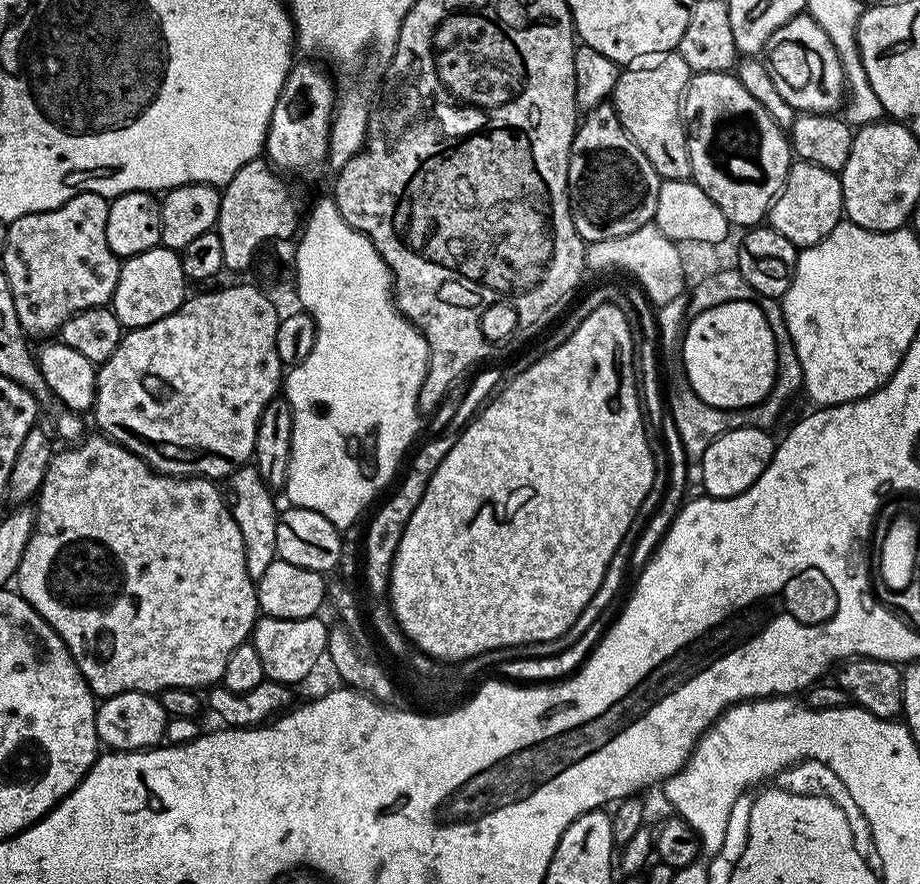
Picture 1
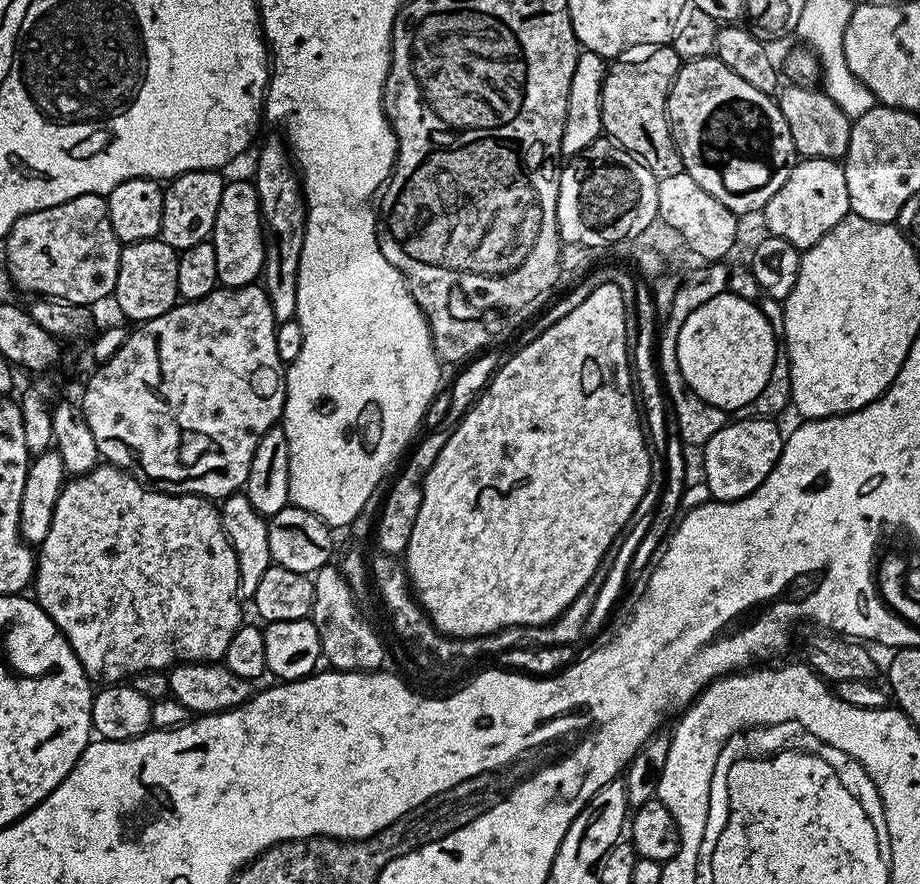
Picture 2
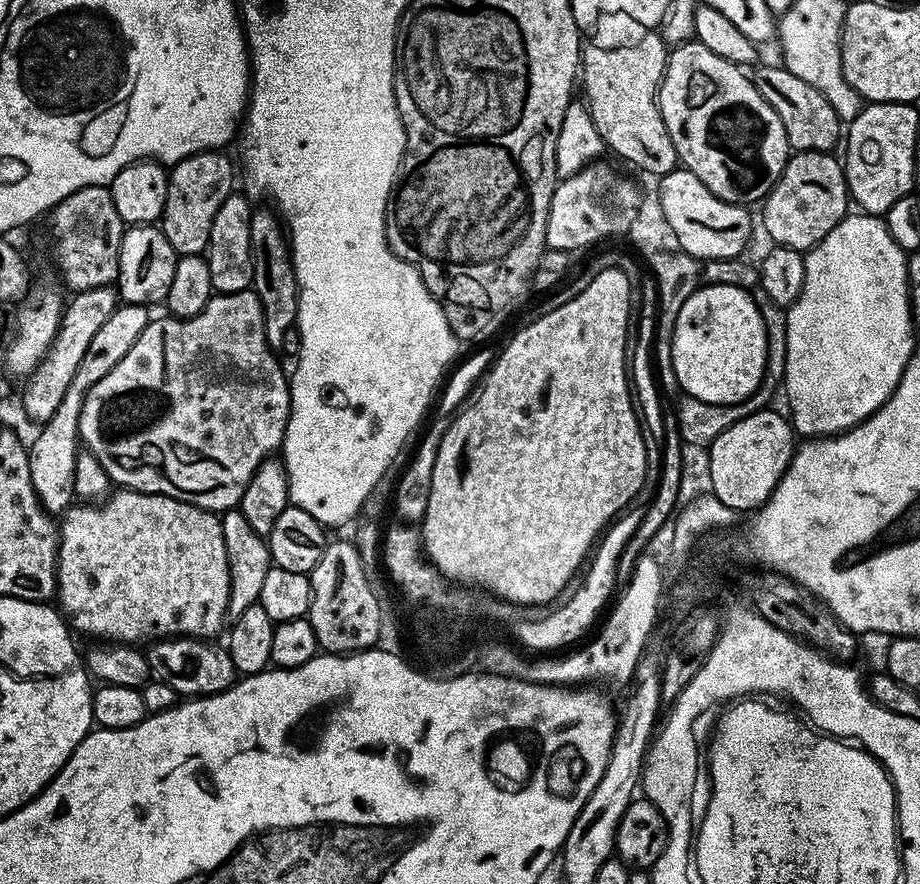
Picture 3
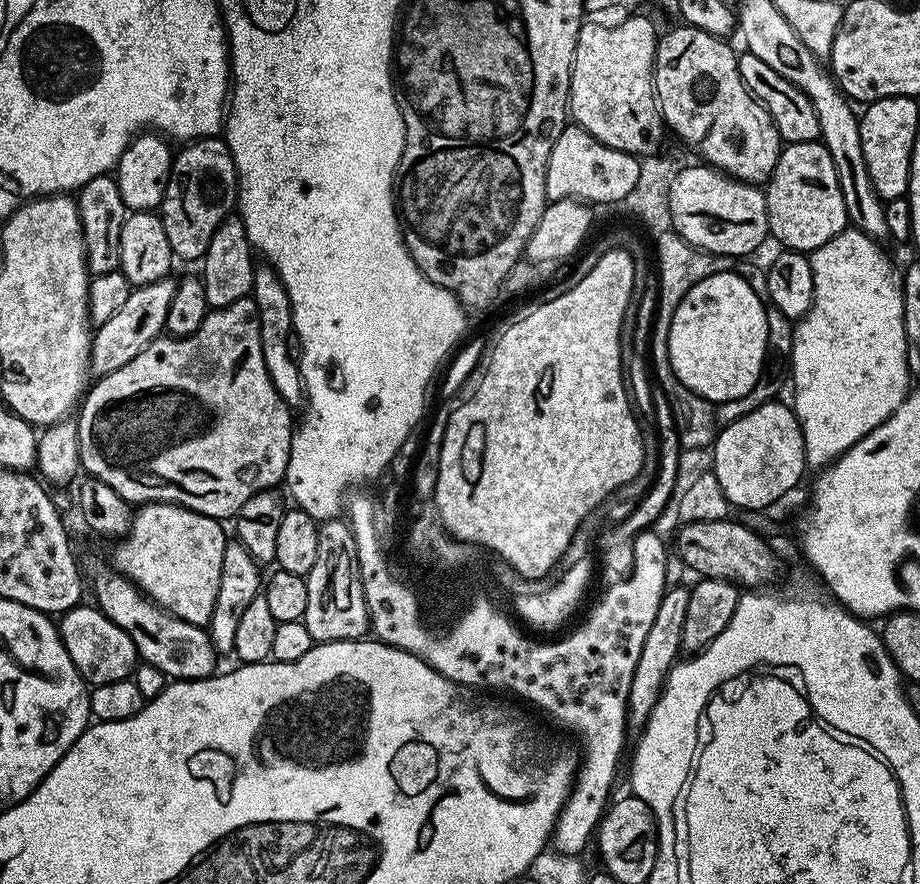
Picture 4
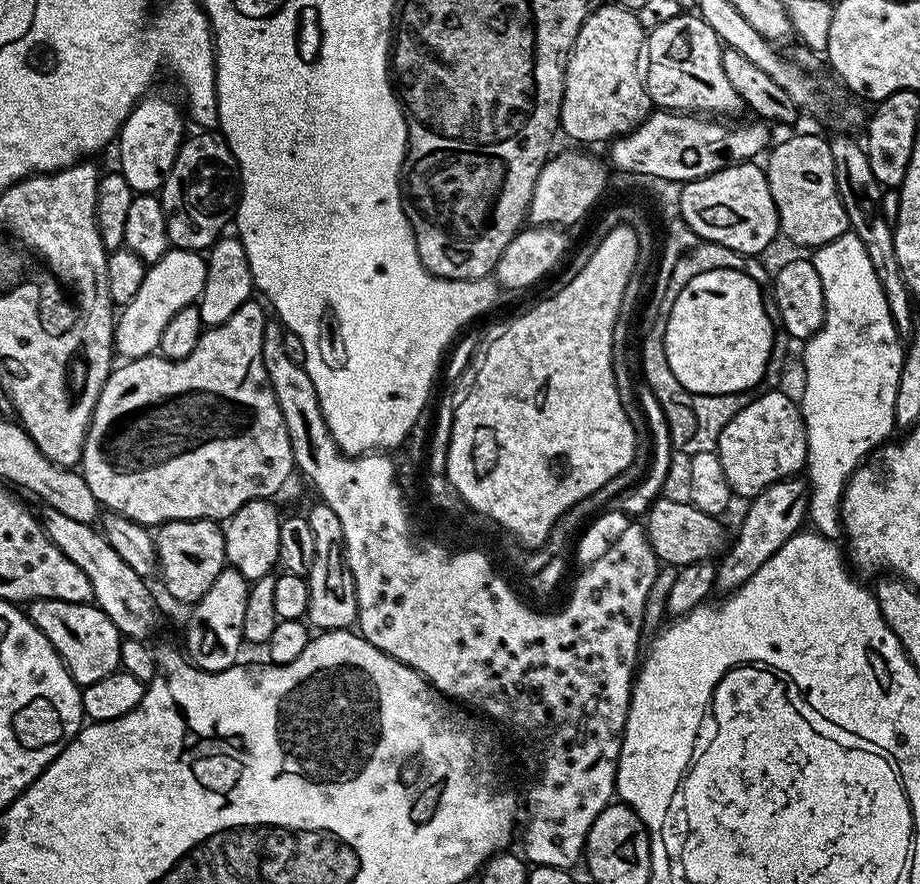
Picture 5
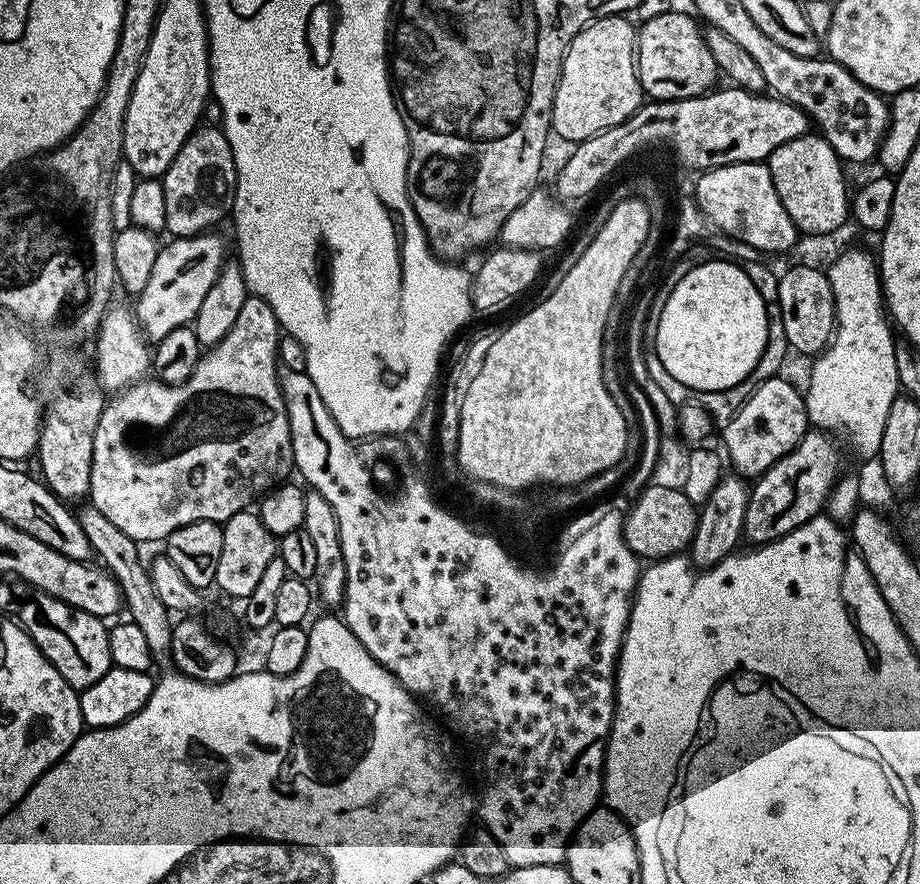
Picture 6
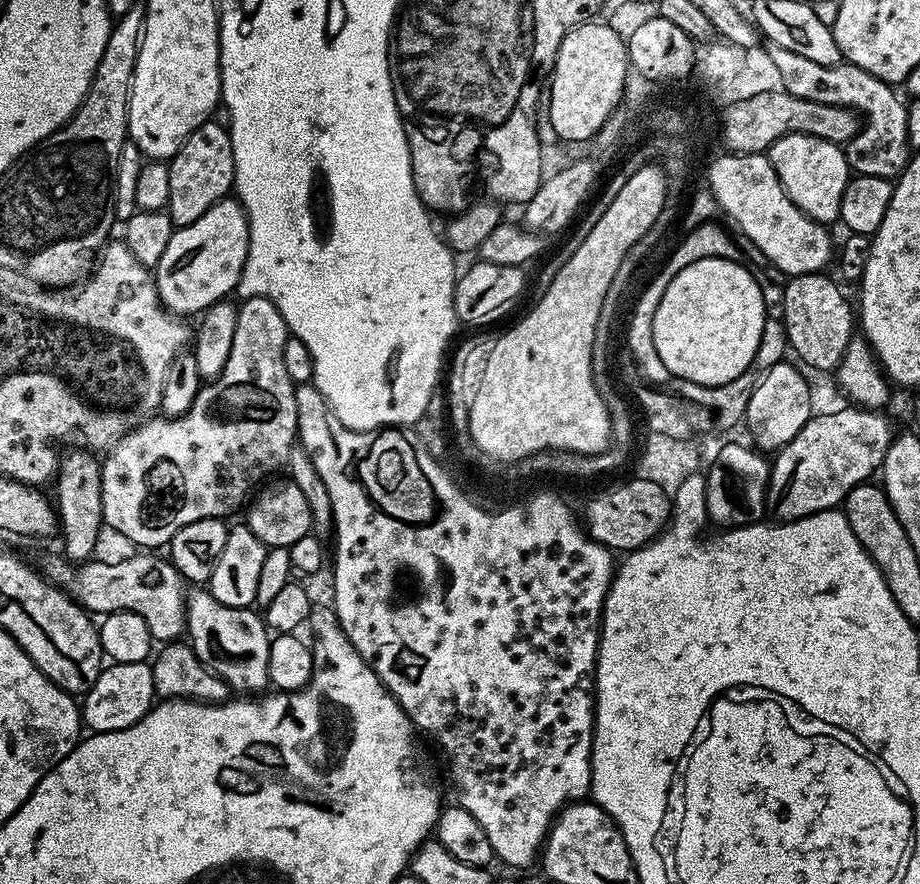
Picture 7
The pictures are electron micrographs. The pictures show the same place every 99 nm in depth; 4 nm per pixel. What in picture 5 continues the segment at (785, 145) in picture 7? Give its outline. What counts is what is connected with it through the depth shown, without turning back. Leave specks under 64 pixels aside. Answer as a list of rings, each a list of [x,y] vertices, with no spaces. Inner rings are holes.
[[[792,136],[776,146],[767,153],[766,175],[780,223],[779,231],[790,238],[790,242],[809,250],[849,231],[846,210],[836,189],[829,141],[820,136]]]

